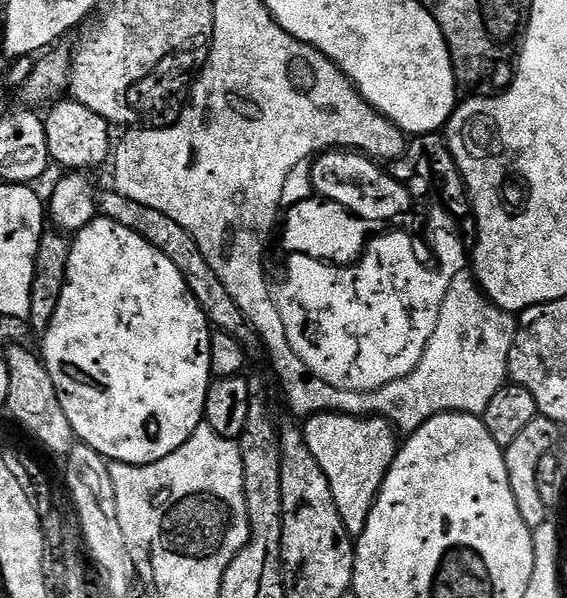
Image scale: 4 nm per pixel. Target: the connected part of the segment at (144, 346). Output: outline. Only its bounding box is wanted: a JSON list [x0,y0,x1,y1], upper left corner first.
[42,217,214,463]

